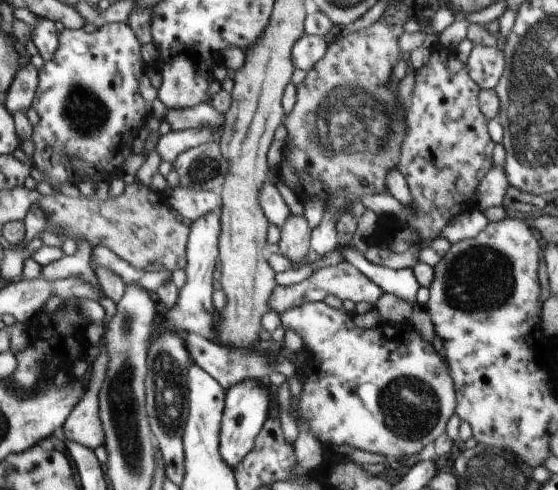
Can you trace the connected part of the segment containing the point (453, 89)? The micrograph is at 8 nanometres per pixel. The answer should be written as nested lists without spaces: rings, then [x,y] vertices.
[[[439,43],[430,49],[427,63],[414,71],[414,86],[404,111],[406,130],[395,169],[406,179],[412,197],[407,206],[417,213],[404,225],[419,234],[420,242],[437,238],[451,217],[459,215],[461,211],[473,210],[475,187],[491,167],[493,143],[487,131],[489,119],[479,111],[480,107],[477,107],[477,91],[479,87],[467,75],[466,64],[451,53],[451,48]]]

